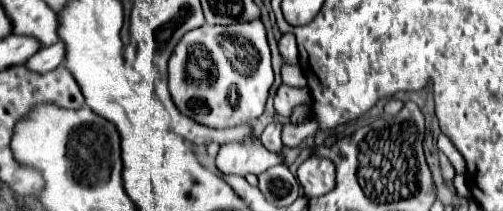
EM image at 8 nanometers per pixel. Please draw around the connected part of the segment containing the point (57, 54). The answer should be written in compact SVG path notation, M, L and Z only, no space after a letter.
M58 41L54 47L46 47L46 49L40 49L38 53L34 53L28 61L26 61L26 67L30 71L36 71L36 73L44 73L44 71L52 71L56 69L62 61L64 61L64 43Z

